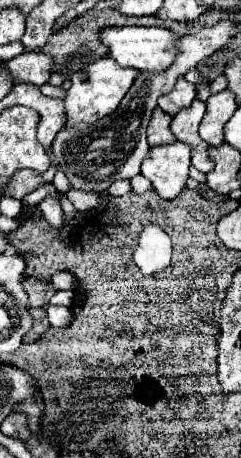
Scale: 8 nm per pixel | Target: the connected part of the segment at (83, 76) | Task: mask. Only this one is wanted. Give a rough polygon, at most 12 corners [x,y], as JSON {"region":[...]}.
{"region":[[102,57],[72,75],[68,125],[116,111],[136,69]]}

